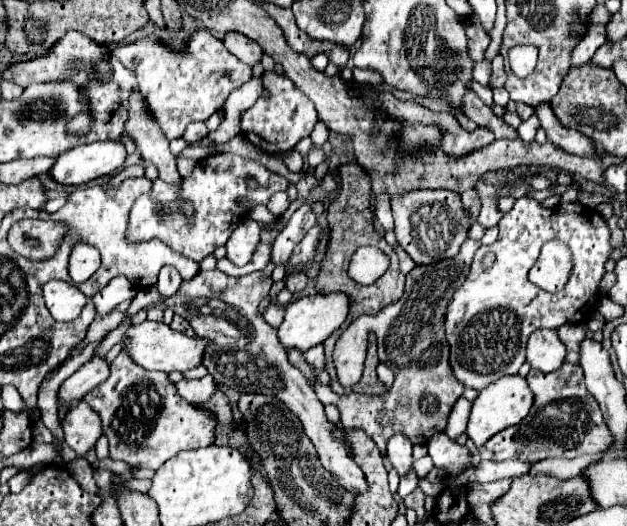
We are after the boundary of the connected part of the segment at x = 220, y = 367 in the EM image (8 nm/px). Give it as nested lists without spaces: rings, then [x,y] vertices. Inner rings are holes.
[[[268,262],[268,266],[264,270],[237,278],[228,276],[218,269],[201,270],[190,280],[184,280],[180,284],[178,292],[170,298],[162,298],[156,286],[142,288],[134,296],[128,312],[114,310],[104,318],[96,318],[88,328],[86,340],[78,346],[78,350],[74,354],[78,354],[86,344],[102,340],[106,336],[106,332],[114,330],[122,322],[124,316],[134,316],[138,310],[148,308],[154,300],[162,300],[164,306],[174,310],[174,314],[186,318],[198,336],[214,340],[212,352],[208,348],[204,354],[204,366],[208,368],[208,372],[214,376],[214,380],[218,384],[224,384],[238,392],[256,392],[256,394],[268,394],[268,396],[280,398],[302,420],[306,436],[316,446],[318,458],[320,458],[322,466],[332,474],[332,478],[344,490],[354,490],[354,494],[364,494],[364,490],[368,490],[364,472],[360,470],[360,466],[356,466],[356,462],[352,458],[348,458],[342,442],[338,442],[330,436],[330,432],[336,426],[332,422],[328,422],[322,402],[316,398],[316,392],[306,382],[302,372],[288,362],[286,350],[284,350],[284,346],[280,346],[280,342],[276,338],[276,330],[272,326],[268,326],[264,322],[262,314],[258,312],[258,304],[262,302],[262,298],[268,296],[268,290],[272,286],[272,278],[270,278],[272,270],[274,270],[272,262]],[[220,302],[232,302],[232,304],[220,304]]]

